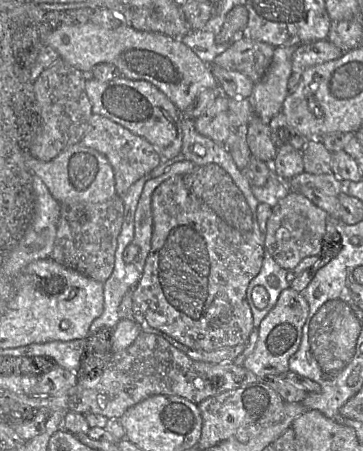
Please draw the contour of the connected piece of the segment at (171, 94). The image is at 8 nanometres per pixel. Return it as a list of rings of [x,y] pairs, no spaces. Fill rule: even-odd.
[[[93,22],[62,25],[45,37],[44,45],[52,47],[60,59],[83,73],[91,71],[98,64],[111,64],[119,76],[147,81],[182,112],[200,92],[218,86],[211,66],[201,60],[181,39],[161,33],[138,31],[126,24],[116,28],[105,28]]]

